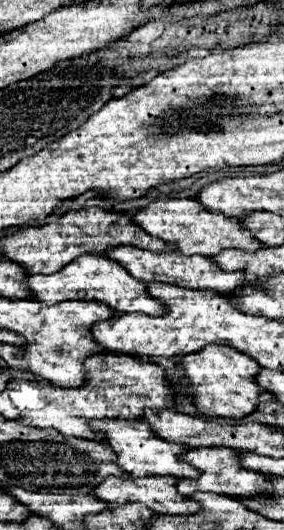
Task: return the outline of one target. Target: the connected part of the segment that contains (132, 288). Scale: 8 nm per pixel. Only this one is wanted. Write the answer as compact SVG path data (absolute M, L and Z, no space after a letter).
M80 255L60 271L52 275L28 275L24 283L30 289L32 299L42 301L46 305L60 303L66 299L84 299L100 301L116 313L146 313L146 315L164 313L164 307L148 295L144 281L136 281L132 275L128 275L128 271L122 265L110 261L104 255Z

